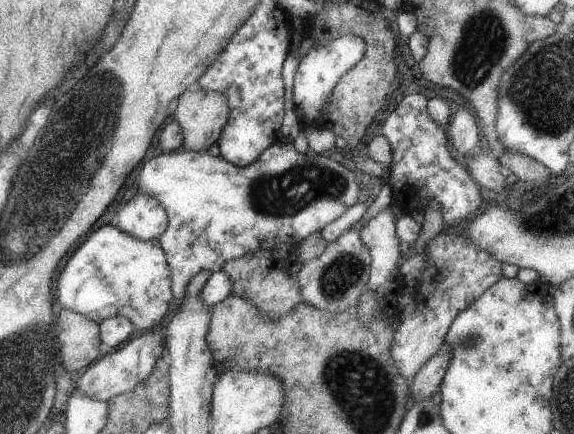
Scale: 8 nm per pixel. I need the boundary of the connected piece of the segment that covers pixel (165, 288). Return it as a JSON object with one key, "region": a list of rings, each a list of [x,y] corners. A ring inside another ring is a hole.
{"region":[[[102,226],[90,232],[76,252],[62,268],[56,286],[56,300],[63,309],[68,309],[101,323],[108,317],[127,318],[138,330],[160,329],[170,302],[174,298],[171,289],[171,270],[168,266],[159,239],[142,240],[120,230],[118,227]]]}

